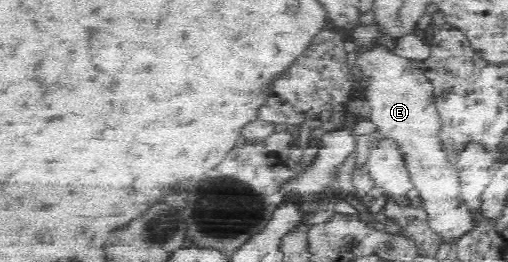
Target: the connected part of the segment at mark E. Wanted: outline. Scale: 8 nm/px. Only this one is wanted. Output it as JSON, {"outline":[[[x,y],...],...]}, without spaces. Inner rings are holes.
{"outline":[[[364,50],[359,52],[357,60],[356,71],[367,83],[364,94],[370,102],[370,120],[378,126],[378,132],[382,136],[400,142],[400,148],[406,154],[410,178],[420,192],[423,209],[427,212],[430,228],[440,233],[443,239],[457,239],[468,232],[477,220],[472,210],[460,200],[456,172],[446,162],[446,152],[440,150],[440,142],[436,138],[440,120],[432,98],[432,84],[428,82],[417,62],[400,58],[390,50]]]}

